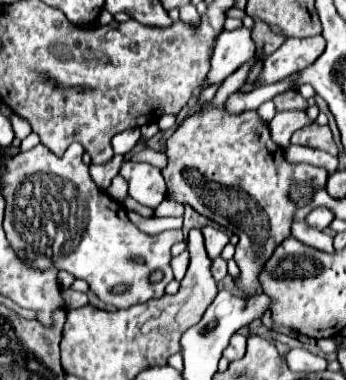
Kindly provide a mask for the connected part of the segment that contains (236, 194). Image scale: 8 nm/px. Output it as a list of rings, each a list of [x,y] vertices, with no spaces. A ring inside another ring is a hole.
[[[223,107],[207,109],[205,113],[197,113],[185,119],[167,139],[167,155],[169,155],[169,165],[161,171],[169,191],[167,195],[179,203],[189,203],[197,213],[203,213],[205,217],[231,229],[239,237],[239,243],[235,245],[235,261],[239,267],[239,277],[235,279],[235,287],[245,297],[263,293],[259,283],[261,269],[265,261],[269,261],[277,245],[281,245],[285,239],[291,237],[293,215],[299,209],[299,205],[293,205],[293,201],[289,201],[289,189],[297,185],[297,181],[313,181],[313,185],[317,185],[313,193],[317,193],[319,189],[325,187],[329,173],[313,165],[287,163],[283,159],[283,149],[271,141],[267,125],[257,117],[255,111],[245,111],[241,115],[227,115]]]

